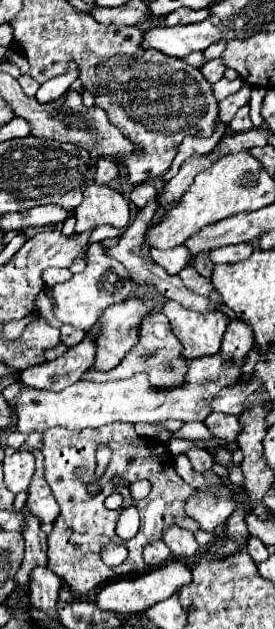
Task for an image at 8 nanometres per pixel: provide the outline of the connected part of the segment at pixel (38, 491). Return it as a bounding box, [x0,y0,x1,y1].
[26,448,58,523]

